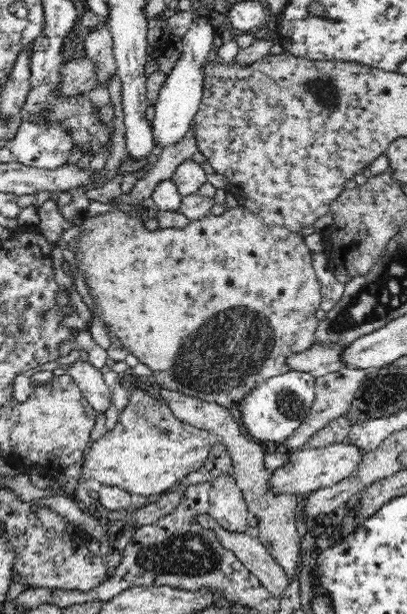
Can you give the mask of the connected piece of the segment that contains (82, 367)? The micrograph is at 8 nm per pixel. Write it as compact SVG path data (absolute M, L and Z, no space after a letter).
M82 360L61 371L65 371L75 381L87 402L97 412L97 416L99 414L105 416L106 411L113 406L111 400L113 391L107 387L103 373Z

